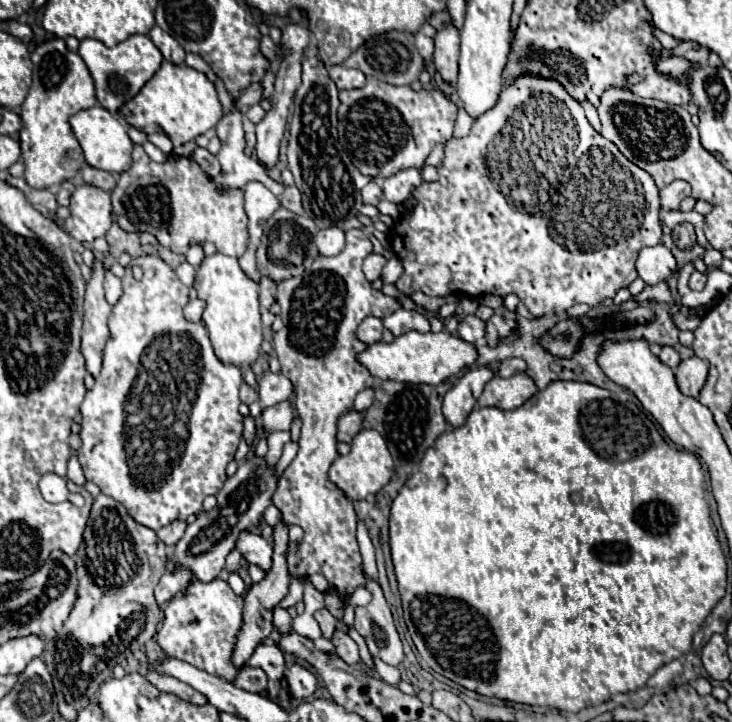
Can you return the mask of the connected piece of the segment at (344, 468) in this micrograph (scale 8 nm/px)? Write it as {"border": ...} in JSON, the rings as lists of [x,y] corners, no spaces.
{"border":[[[360,430],[350,444],[350,452],[346,456],[338,456],[332,462],[328,478],[350,500],[366,500],[370,494],[380,492],[392,478],[392,456],[384,438],[376,430]]]}

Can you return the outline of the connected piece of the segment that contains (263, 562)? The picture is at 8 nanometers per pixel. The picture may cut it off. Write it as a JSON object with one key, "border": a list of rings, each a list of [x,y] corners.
{"border":[[[248,530],[240,532],[236,540],[236,550],[250,562],[260,566],[262,570],[268,570],[272,564],[272,546],[266,542],[260,534],[252,534]]]}

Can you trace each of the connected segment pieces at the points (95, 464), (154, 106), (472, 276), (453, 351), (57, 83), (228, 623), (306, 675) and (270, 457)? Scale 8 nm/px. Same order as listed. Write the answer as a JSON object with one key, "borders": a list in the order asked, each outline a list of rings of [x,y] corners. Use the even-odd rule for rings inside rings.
{"borders":[[[[158,256],[134,258],[126,266],[122,286],[124,286],[124,294],[118,300],[118,304],[112,308],[112,314],[110,314],[110,320],[108,320],[110,338],[108,338],[106,350],[104,350],[102,372],[96,378],[94,388],[90,392],[86,392],[86,398],[84,398],[82,406],[80,406],[80,412],[82,412],[82,424],[80,424],[82,426],[82,430],[80,430],[82,446],[78,450],[78,460],[80,460],[80,466],[82,466],[84,476],[86,476],[88,482],[94,482],[102,490],[102,494],[106,494],[106,496],[114,498],[116,502],[124,504],[128,514],[138,524],[158,532],[162,526],[166,526],[166,524],[170,524],[174,520],[186,520],[192,514],[200,514],[202,512],[202,500],[206,496],[218,494],[218,490],[226,482],[226,466],[228,466],[230,460],[234,460],[234,454],[238,450],[238,442],[242,438],[242,414],[238,412],[238,406],[240,406],[238,388],[242,384],[242,374],[240,374],[240,368],[236,368],[234,364],[224,364],[212,352],[212,344],[208,340],[208,330],[204,328],[204,324],[194,324],[194,322],[188,322],[184,318],[182,310],[188,304],[188,288],[178,280],[174,270],[164,260],[160,260]],[[134,266],[142,268],[142,272],[144,272],[142,280],[134,280],[134,276],[132,276]]],[[[162,62],[160,70],[152,76],[152,80],[146,82],[146,86],[138,92],[136,98],[126,102],[118,110],[118,118],[130,126],[136,126],[144,130],[146,134],[156,132],[156,124],[162,128],[162,132],[172,140],[174,146],[182,146],[196,136],[208,132],[214,128],[223,116],[223,109],[216,94],[214,84],[206,78],[204,72],[198,72],[186,64],[172,64],[172,62]]],[[[522,76],[516,78],[510,86],[504,86],[500,92],[498,104],[482,114],[468,136],[464,138],[450,138],[446,142],[446,154],[442,162],[438,164],[438,180],[436,182],[424,182],[416,188],[412,194],[416,204],[414,208],[402,216],[390,230],[390,240],[396,256],[402,260],[404,272],[394,284],[404,296],[410,296],[410,292],[424,292],[426,296],[434,298],[446,298],[450,294],[466,294],[470,298],[476,296],[486,296],[486,294],[516,294],[520,298],[516,314],[534,320],[544,314],[560,314],[570,310],[576,304],[590,304],[596,306],[604,298],[612,298],[616,290],[628,288],[632,280],[636,280],[636,256],[644,246],[654,246],[662,238],[662,226],[658,220],[658,210],[660,210],[660,198],[658,198],[658,188],[650,174],[634,166],[630,160],[626,160],[616,146],[612,146],[604,136],[596,134],[592,126],[588,124],[584,116],[584,108],[568,96],[568,92],[554,80],[544,80],[544,78],[534,78],[534,76]],[[498,184],[508,186],[508,196],[498,190]]],[[[404,332],[396,336],[390,344],[378,340],[376,344],[368,344],[364,352],[356,354],[356,360],[368,368],[368,372],[380,380],[396,380],[410,384],[440,384],[442,380],[458,374],[462,368],[470,366],[476,360],[476,348],[464,342],[458,336],[448,332]]],[[[50,40],[40,44],[32,54],[32,64],[32,84],[26,100],[20,106],[20,146],[22,162],[26,166],[24,180],[32,188],[44,190],[72,180],[80,166],[84,166],[84,152],[80,152],[80,144],[74,138],[68,120],[78,110],[94,106],[96,96],[84,60],[76,52],[70,52],[64,40]]],[[[216,578],[208,584],[192,582],[186,592],[174,596],[164,608],[164,620],[156,632],[158,646],[166,656],[184,660],[234,684],[240,668],[232,664],[232,652],[236,648],[236,636],[242,628],[244,598],[246,594],[234,594],[234,590],[222,578]]],[[[294,664],[286,672],[288,672],[286,680],[288,680],[288,686],[290,686],[292,698],[306,700],[308,696],[314,694],[314,690],[316,690],[316,676],[312,674],[312,670]]],[[[272,432],[268,436],[268,454],[266,454],[266,464],[268,468],[274,468],[276,462],[282,456],[282,446],[290,440],[290,432]]]]}

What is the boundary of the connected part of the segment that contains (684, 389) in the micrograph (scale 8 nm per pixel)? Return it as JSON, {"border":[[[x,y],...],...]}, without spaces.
{"border":[[[692,356],[688,360],[682,360],[680,366],[676,368],[676,382],[682,394],[690,398],[698,398],[702,386],[706,384],[708,378],[708,362]]]}

